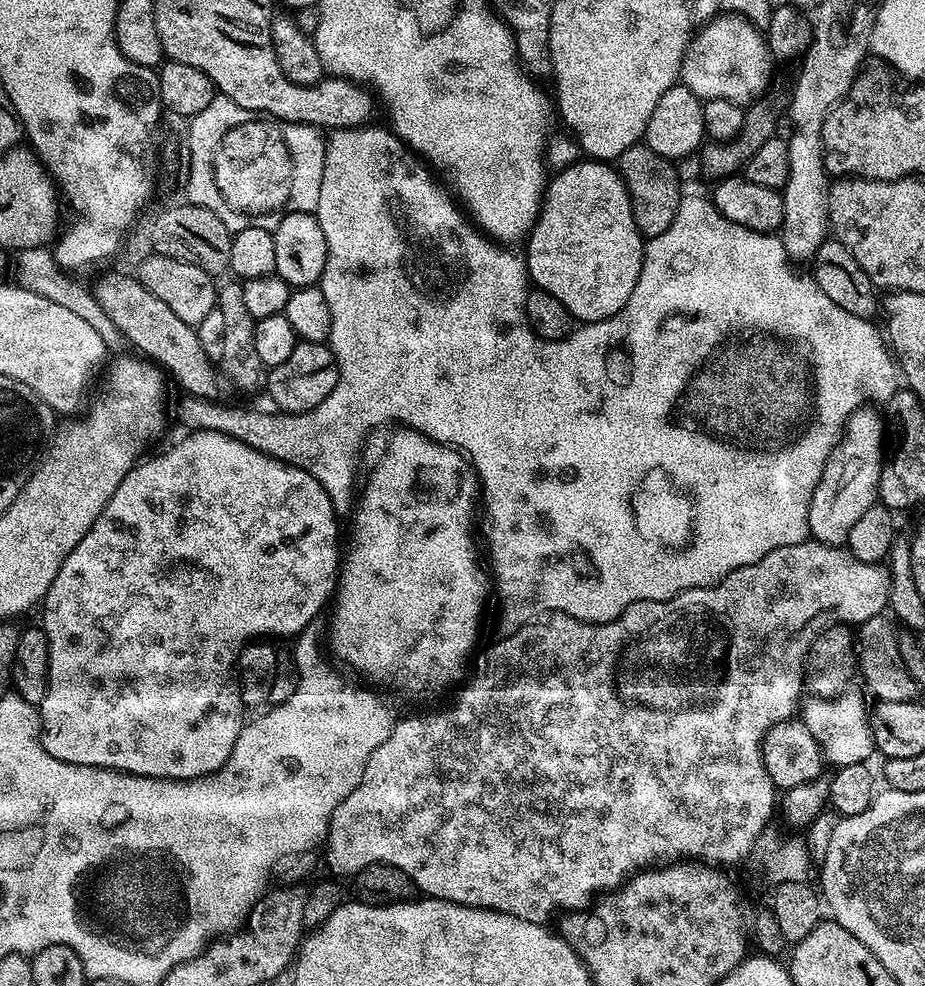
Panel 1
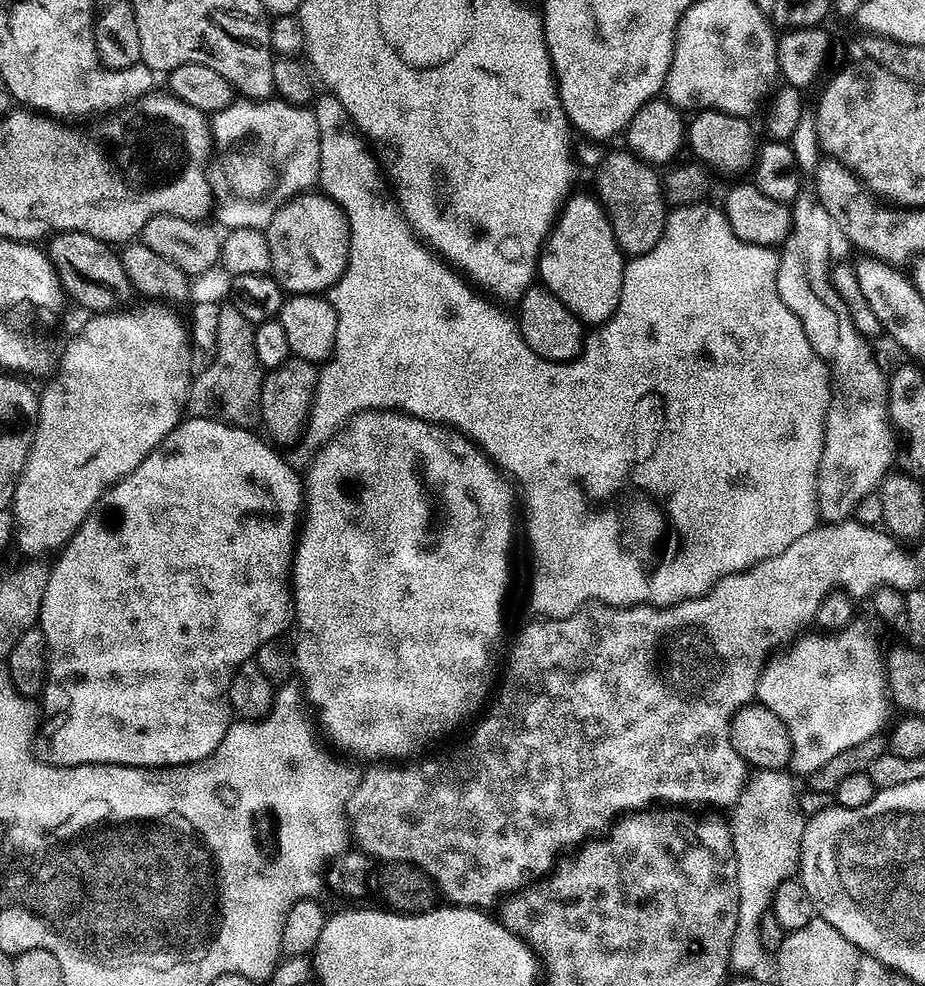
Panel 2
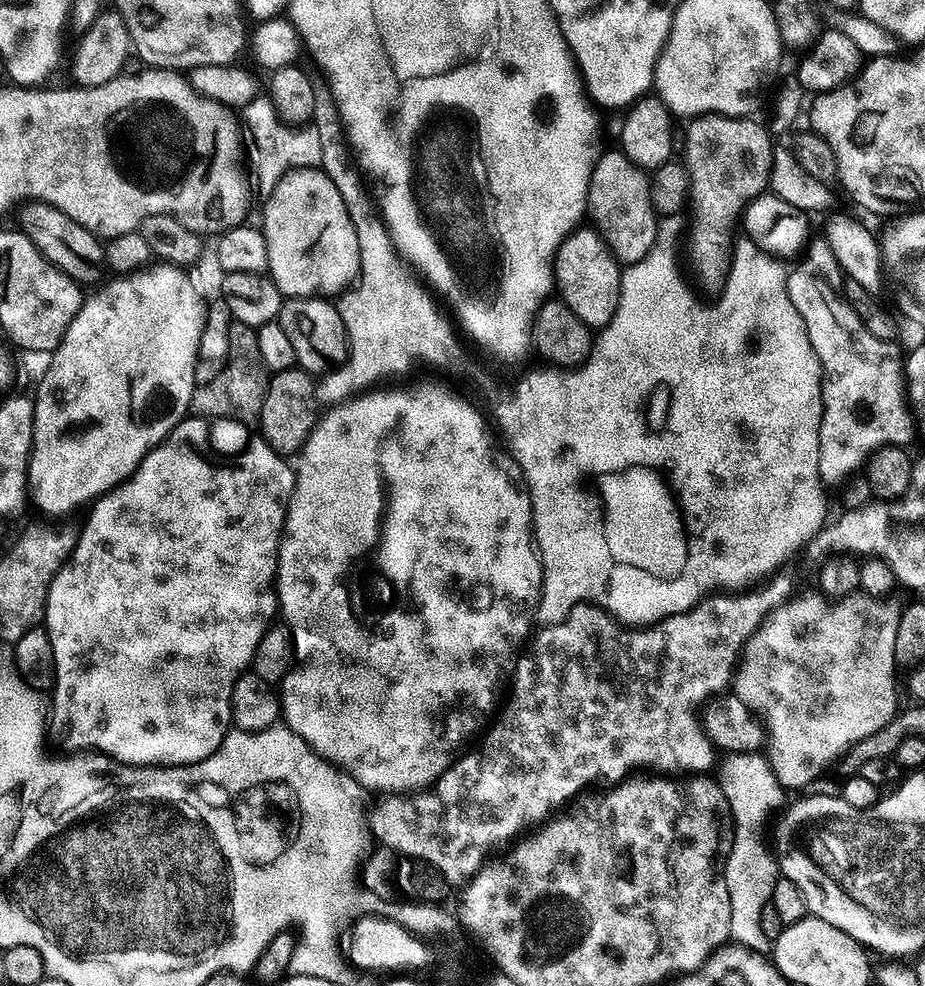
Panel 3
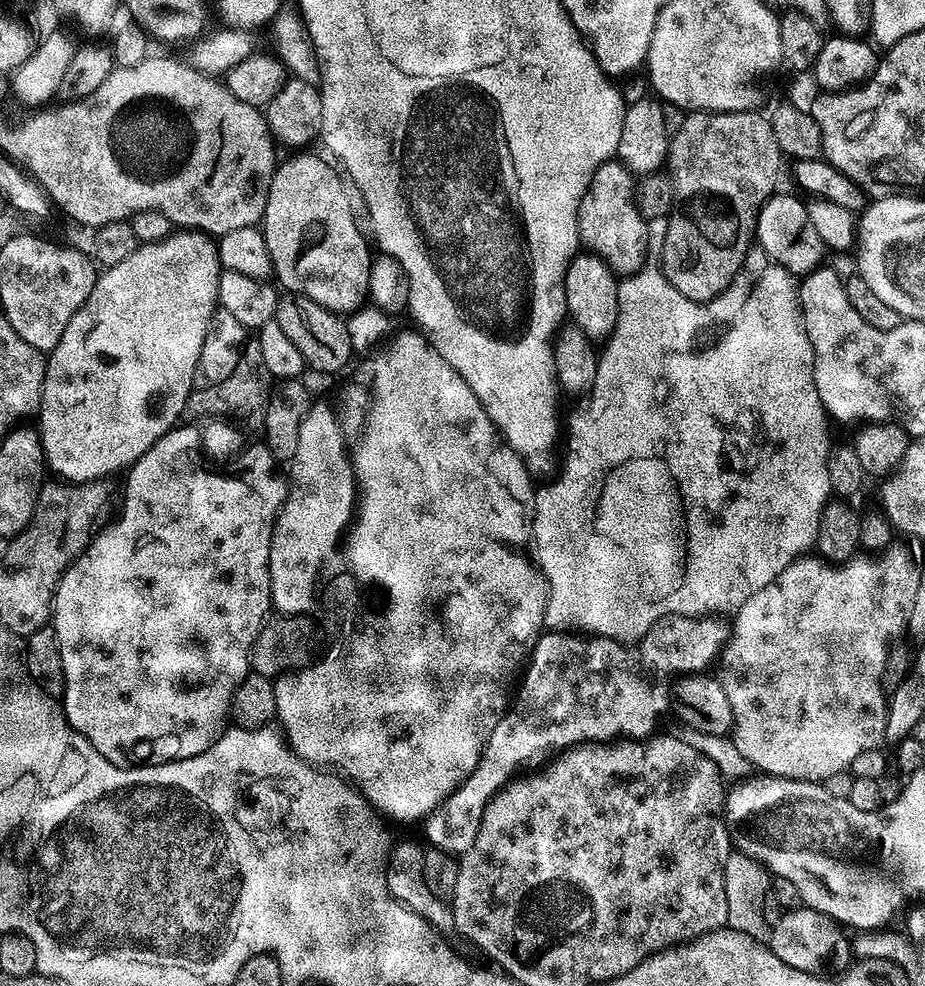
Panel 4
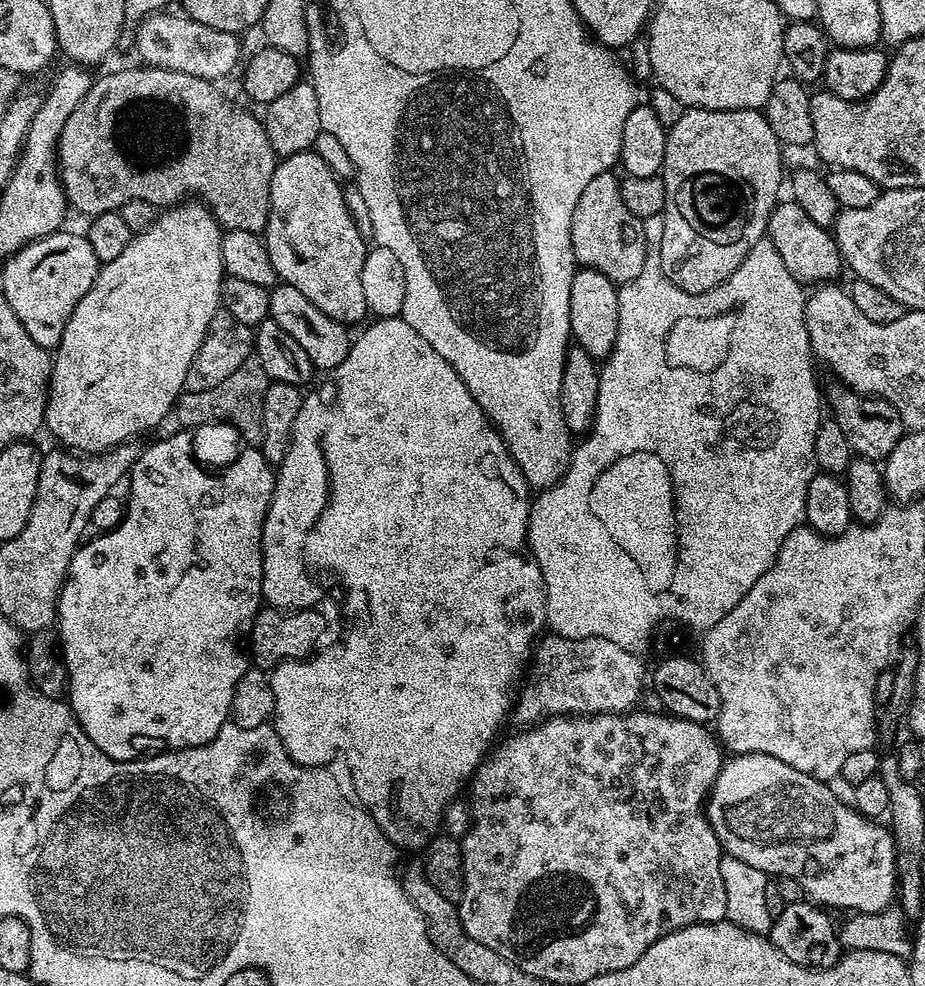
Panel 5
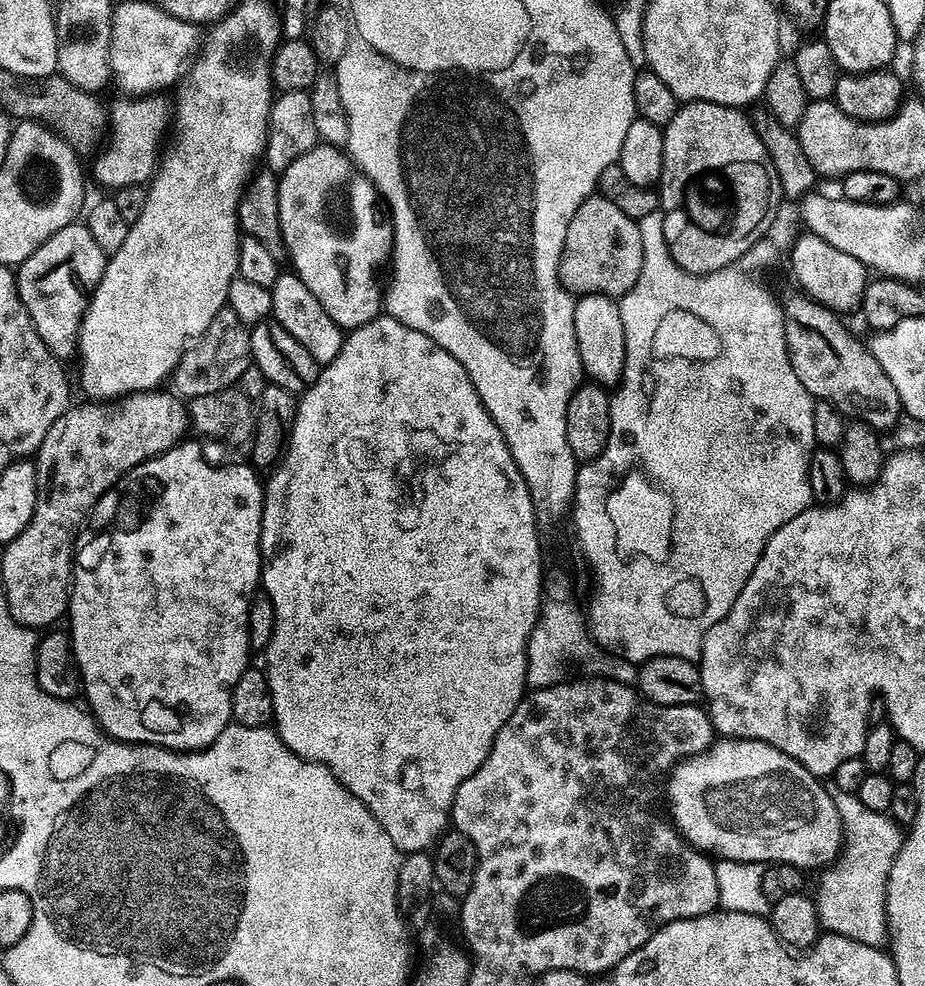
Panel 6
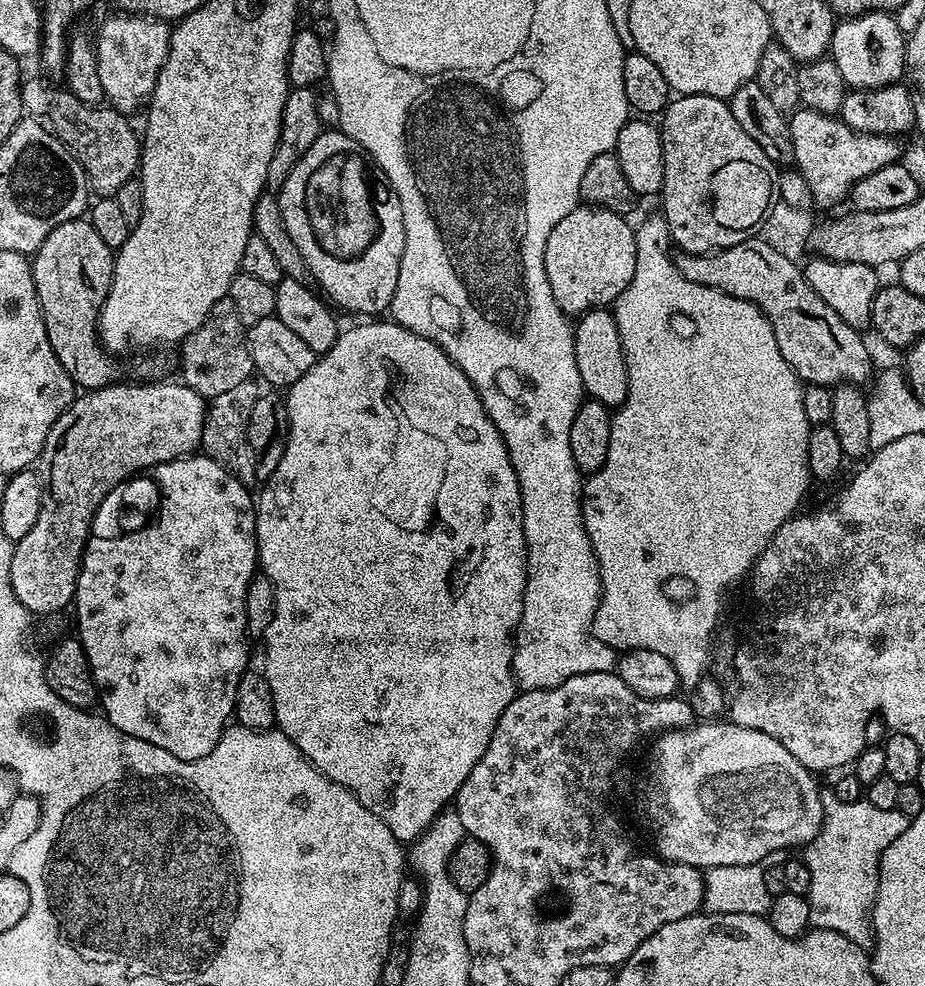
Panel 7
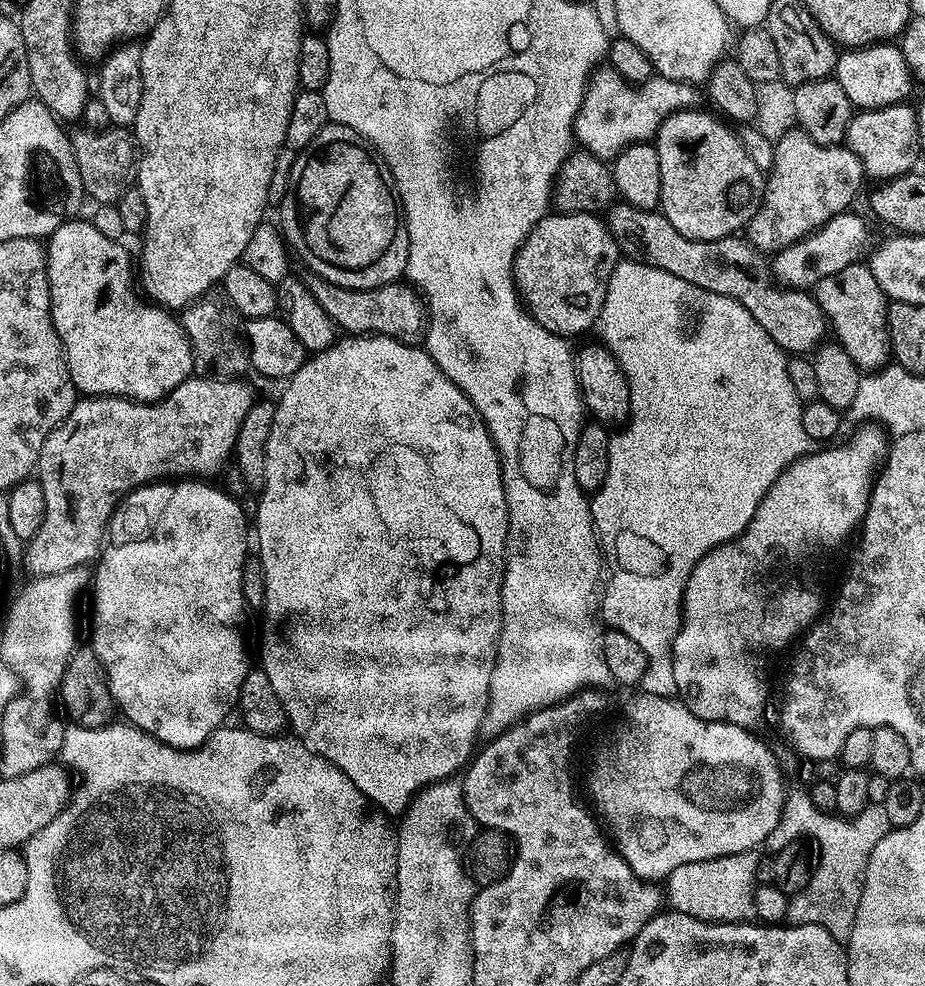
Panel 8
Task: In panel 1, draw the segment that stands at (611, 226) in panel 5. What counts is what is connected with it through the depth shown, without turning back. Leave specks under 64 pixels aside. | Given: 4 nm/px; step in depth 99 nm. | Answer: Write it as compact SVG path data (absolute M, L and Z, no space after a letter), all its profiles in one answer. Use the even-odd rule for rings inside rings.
M641 142L622 150L618 158L618 171L632 200L632 214L641 236L651 238L662 234L662 230L674 222L674 214L682 199L682 185L675 163L654 154L654 150Z

